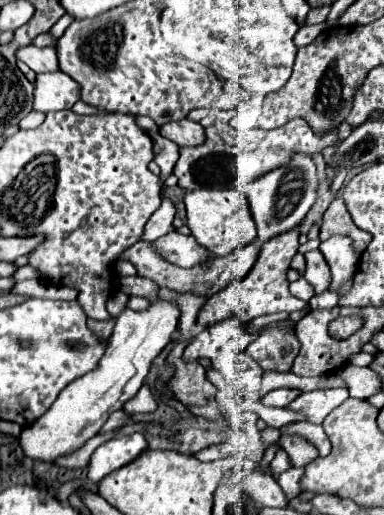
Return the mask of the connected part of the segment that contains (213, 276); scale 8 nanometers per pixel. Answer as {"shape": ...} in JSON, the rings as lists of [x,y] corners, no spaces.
{"shape":[[[142,240],[142,242],[136,242],[134,246],[130,246],[120,258],[130,260],[138,270],[138,276],[148,276],[156,284],[166,286],[166,288],[170,288],[174,292],[190,292],[190,294],[196,294],[196,296],[214,296],[224,286],[228,286],[232,280],[242,280],[248,274],[250,266],[256,262],[258,250],[260,250],[258,244],[248,244],[244,248],[234,250],[228,256],[220,256],[220,258],[208,262],[208,264],[200,264],[200,266],[194,266],[194,268],[186,270],[186,268],[180,268],[180,266],[178,268],[172,266],[172,262],[164,262],[160,258],[160,254],[156,254],[156,250],[152,250],[152,242]]]}

